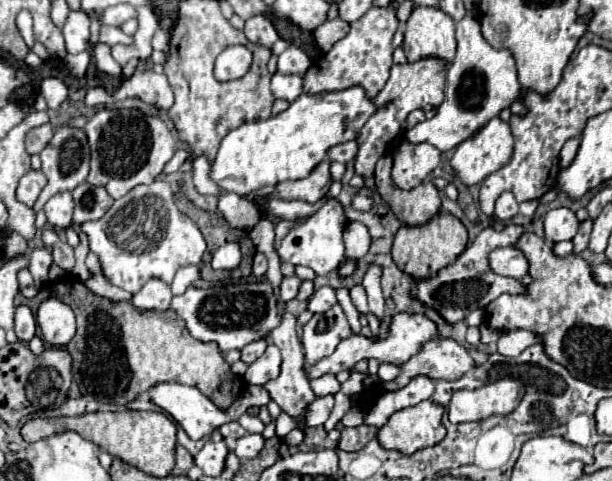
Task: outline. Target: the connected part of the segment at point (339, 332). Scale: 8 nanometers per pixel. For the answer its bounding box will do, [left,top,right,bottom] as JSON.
[303,304,351,364]

